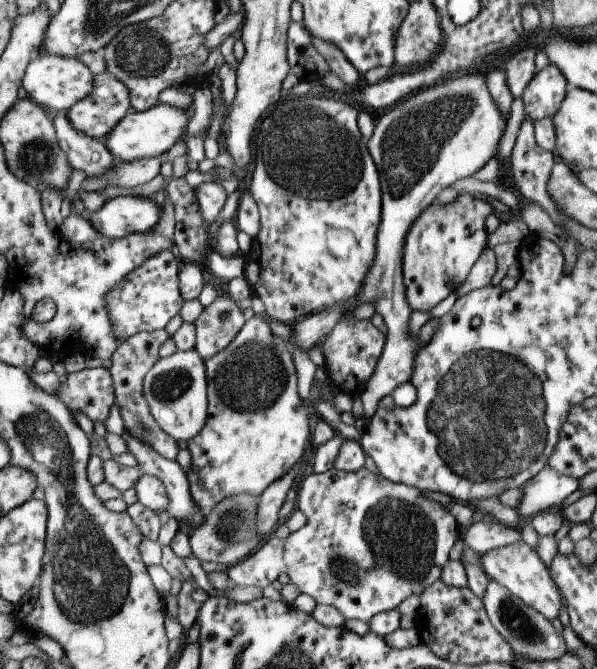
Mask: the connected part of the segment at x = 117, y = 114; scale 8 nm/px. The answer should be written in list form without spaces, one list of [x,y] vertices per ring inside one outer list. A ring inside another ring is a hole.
[[[104,72],[104,74],[94,75],[93,89],[90,96],[86,96],[84,100],[76,102],[70,110],[66,111],[66,116],[70,120],[72,127],[76,128],[78,132],[82,132],[93,139],[106,138],[116,124],[120,122],[131,110],[131,100],[128,88],[114,78],[112,74]]]

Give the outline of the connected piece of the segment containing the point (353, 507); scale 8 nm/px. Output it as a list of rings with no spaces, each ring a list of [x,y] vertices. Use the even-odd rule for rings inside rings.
[[[362,466],[362,468],[356,470],[356,472],[342,472],[342,470],[335,469],[324,473],[312,472],[305,480],[300,482],[300,488],[298,488],[297,491],[297,509],[302,511],[304,516],[306,516],[306,524],[300,530],[291,532],[290,536],[286,538],[276,539],[272,537],[264,546],[260,546],[256,552],[250,554],[248,558],[229,567],[227,572],[228,576],[230,576],[231,584],[238,584],[238,586],[258,586],[263,589],[265,586],[268,586],[268,584],[272,584],[280,574],[284,573],[288,575],[290,582],[294,584],[301,593],[312,596],[316,605],[326,604],[328,606],[334,606],[346,620],[348,620],[348,618],[354,618],[356,620],[362,620],[362,622],[368,622],[375,614],[398,609],[401,602],[406,599],[414,596],[422,596],[422,592],[424,592],[426,586],[430,586],[430,584],[436,582],[436,580],[440,580],[442,568],[451,561],[450,550],[452,550],[454,542],[456,542],[460,536],[460,525],[456,522],[454,514],[448,512],[446,506],[429,499],[423,491],[414,488],[414,486],[392,482],[392,480],[381,476],[380,473],[375,474],[365,466]]]

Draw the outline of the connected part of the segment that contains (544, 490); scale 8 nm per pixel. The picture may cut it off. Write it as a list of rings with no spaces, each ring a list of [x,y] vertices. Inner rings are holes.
[[[546,465],[534,478],[524,484],[523,496],[516,506],[522,519],[529,521],[531,516],[548,509],[559,509],[570,494],[580,489],[580,479],[560,474]]]

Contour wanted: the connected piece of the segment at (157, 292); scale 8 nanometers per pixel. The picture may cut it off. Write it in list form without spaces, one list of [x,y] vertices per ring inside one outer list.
[[[162,250],[160,254],[150,256],[142,266],[128,272],[108,291],[108,316],[112,321],[112,330],[121,343],[139,332],[156,332],[166,328],[166,324],[180,312],[185,301],[178,288],[180,268],[181,259],[176,258],[170,250]]]

